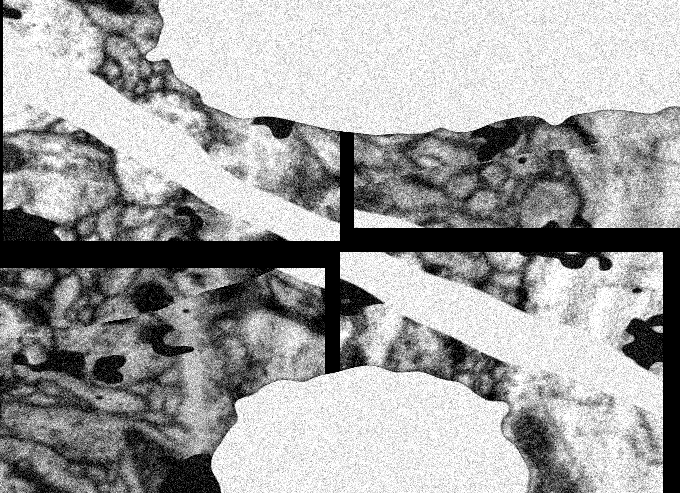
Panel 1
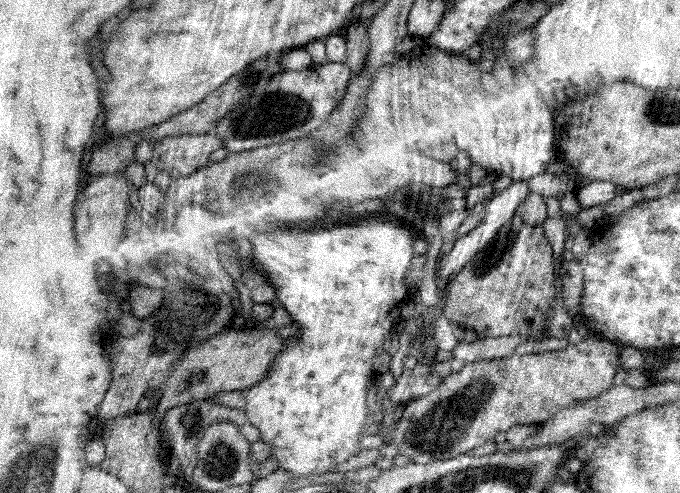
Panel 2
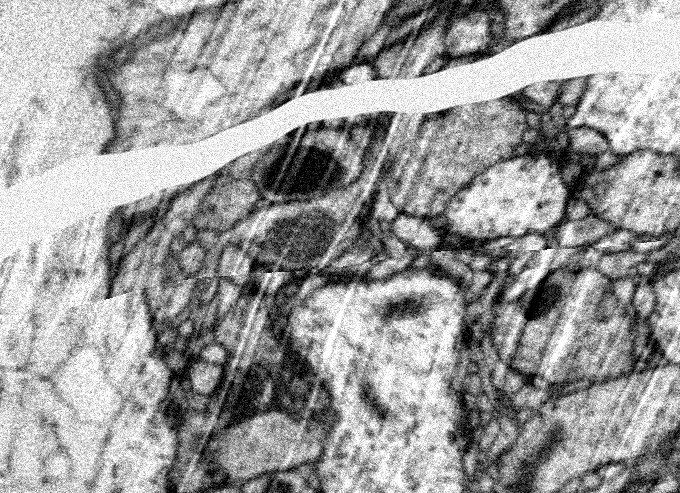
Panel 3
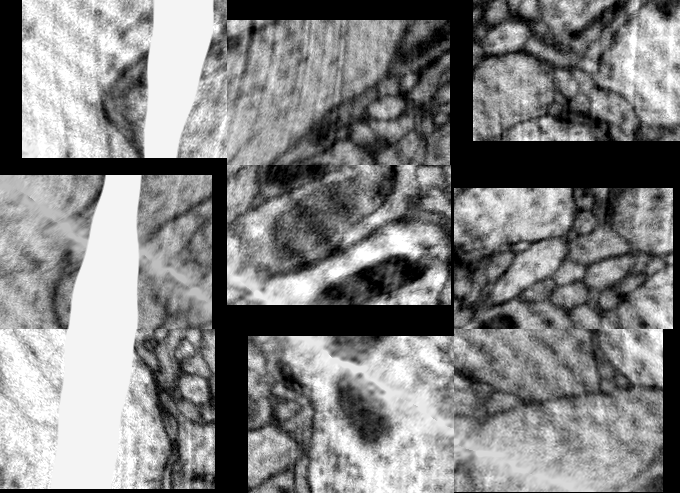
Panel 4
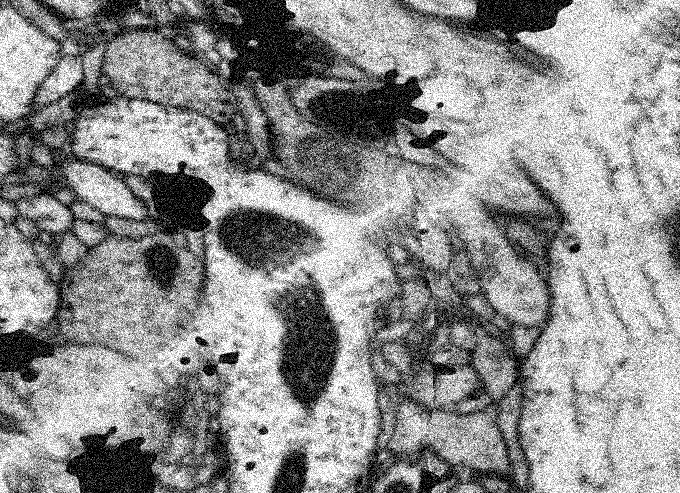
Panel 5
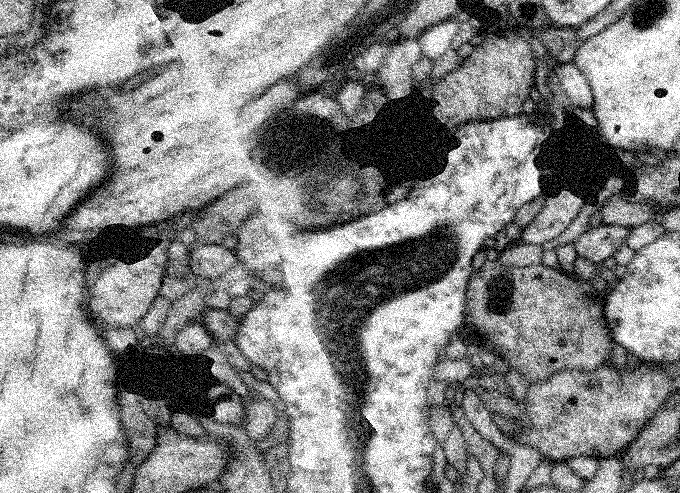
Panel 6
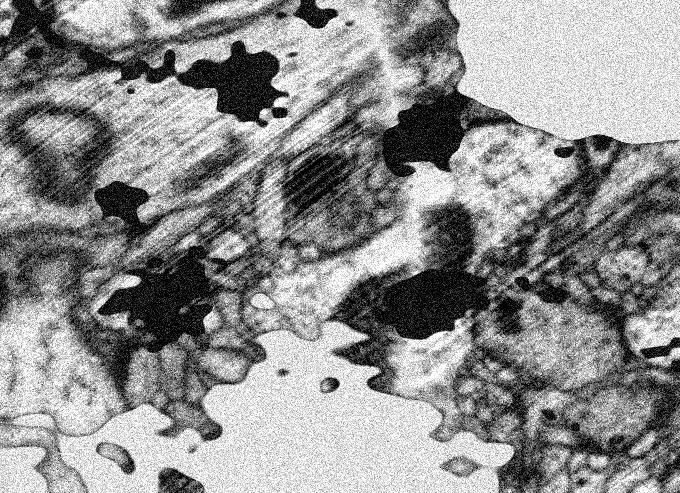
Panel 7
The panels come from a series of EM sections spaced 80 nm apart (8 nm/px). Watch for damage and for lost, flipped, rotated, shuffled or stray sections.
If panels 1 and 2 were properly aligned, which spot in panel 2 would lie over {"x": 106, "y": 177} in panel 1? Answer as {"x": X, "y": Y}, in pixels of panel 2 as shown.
{"x": 559, "y": 134}

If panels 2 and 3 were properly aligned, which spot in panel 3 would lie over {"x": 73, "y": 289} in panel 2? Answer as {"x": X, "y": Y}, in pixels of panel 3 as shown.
{"x": 143, "y": 365}

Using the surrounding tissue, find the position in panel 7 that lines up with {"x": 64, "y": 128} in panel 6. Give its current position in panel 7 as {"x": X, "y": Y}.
{"x": 74, "y": 96}

